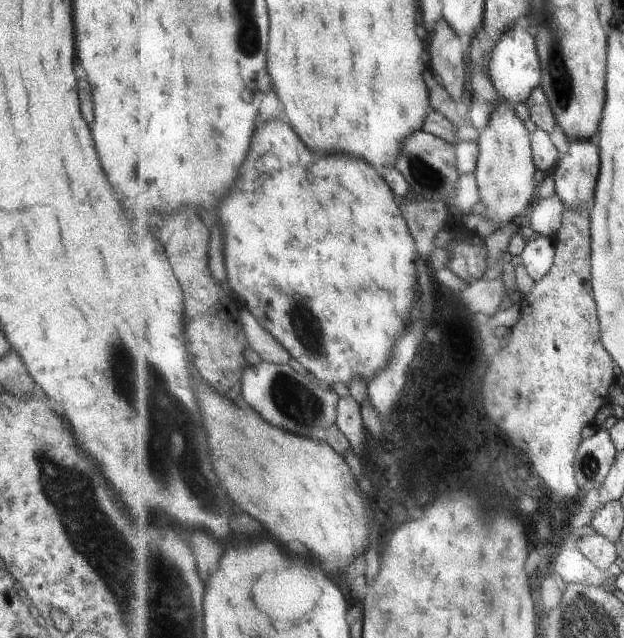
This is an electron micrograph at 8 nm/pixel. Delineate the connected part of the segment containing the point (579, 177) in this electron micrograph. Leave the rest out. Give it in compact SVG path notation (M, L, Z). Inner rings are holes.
M598 140L573 141L569 149L568 155L565 155L564 159L558 163L553 172L553 177L556 183L557 194L562 199L566 209L578 211L578 209L586 207L594 199L598 177L600 177L602 155L600 155Z

